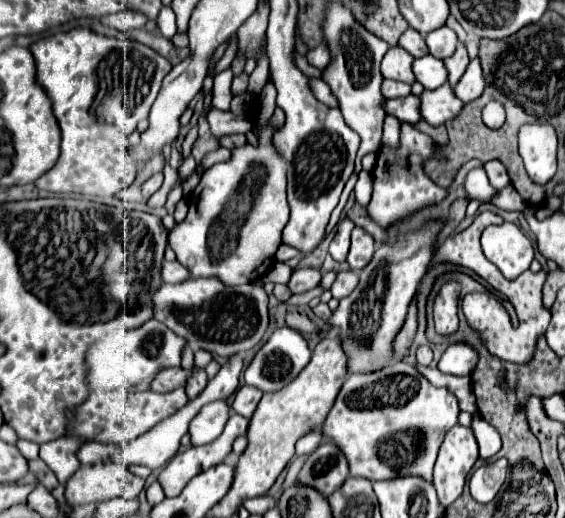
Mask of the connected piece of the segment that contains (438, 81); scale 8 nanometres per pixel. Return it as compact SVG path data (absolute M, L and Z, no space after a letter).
M422 56L414 62L412 66L416 80L426 88L426 90L436 90L442 84L448 82L448 70L444 66L442 60L434 58L434 56Z

